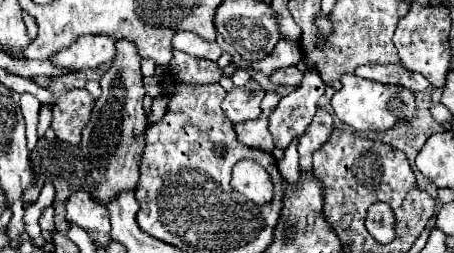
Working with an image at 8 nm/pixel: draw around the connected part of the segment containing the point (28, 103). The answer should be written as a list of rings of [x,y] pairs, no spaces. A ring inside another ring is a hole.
[[[23,92],[21,94],[21,110],[23,110],[23,116],[25,116],[25,122],[27,122],[27,146],[29,150],[33,150],[33,146],[37,144],[37,116],[39,116],[39,108],[41,108],[41,102],[29,94],[29,92]]]

